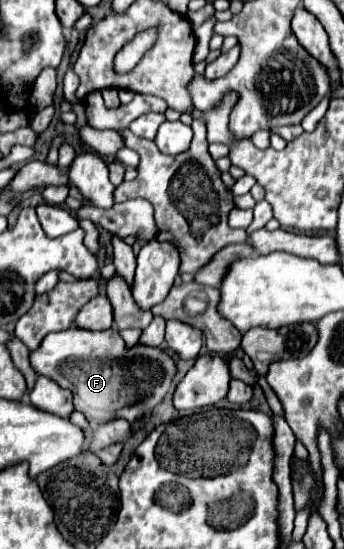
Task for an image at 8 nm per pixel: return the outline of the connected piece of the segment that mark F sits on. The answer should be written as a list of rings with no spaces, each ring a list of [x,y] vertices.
[[[71,327],[49,333],[39,349],[31,351],[31,365],[39,375],[47,375],[61,387],[73,391],[73,405],[87,417],[91,427],[113,421],[113,417],[125,417],[133,423],[149,415],[165,399],[177,375],[177,363],[169,353],[141,343],[127,347],[113,327],[105,331]]]

